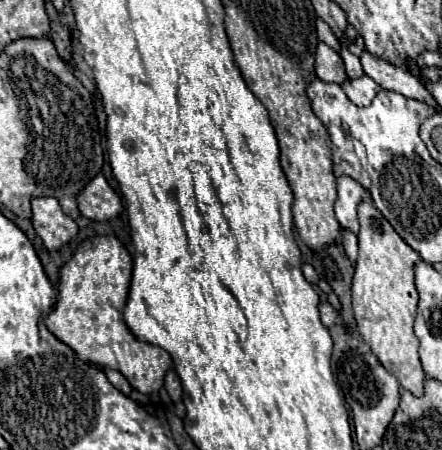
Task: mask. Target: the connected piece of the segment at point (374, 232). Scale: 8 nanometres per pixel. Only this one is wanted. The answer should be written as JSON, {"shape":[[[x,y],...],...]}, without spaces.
{"shape":[[[362,200],[358,204],[358,218],[360,254],[352,284],[352,308],[358,322],[358,332],[362,340],[372,348],[376,358],[382,362],[382,366],[392,372],[406,390],[410,390],[414,396],[420,396],[426,374],[420,366],[418,338],[412,330],[418,306],[414,264],[420,260],[420,254],[406,246],[400,234],[390,226],[386,218],[382,218],[382,214],[378,214],[370,200]]]}

